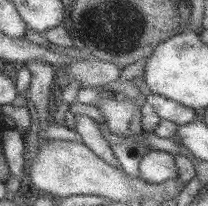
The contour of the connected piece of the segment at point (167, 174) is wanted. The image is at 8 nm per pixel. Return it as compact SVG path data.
M151 150L139 160L139 177L147 183L158 184L178 178L173 155L165 151Z

